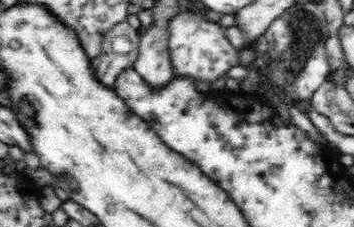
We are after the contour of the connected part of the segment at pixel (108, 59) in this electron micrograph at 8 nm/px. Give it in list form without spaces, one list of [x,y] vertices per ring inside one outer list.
[[[126,19],[116,23],[104,35],[101,54],[94,60],[97,61],[95,75],[103,85],[111,88],[119,74],[134,65],[139,53],[141,34]]]

